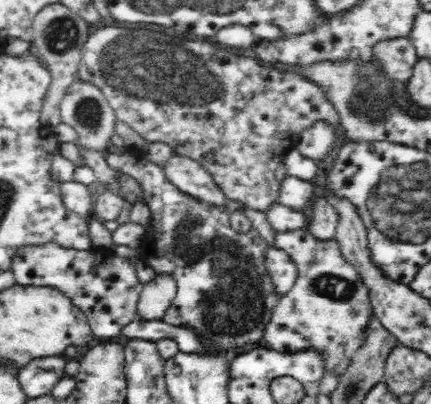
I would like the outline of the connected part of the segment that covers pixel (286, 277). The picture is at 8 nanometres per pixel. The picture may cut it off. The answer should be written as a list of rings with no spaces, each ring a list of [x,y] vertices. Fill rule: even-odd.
[[[270,247],[265,253],[266,274],[274,286],[274,292],[277,296],[283,296],[289,293],[297,281],[297,266],[290,260],[289,255],[281,249]]]

